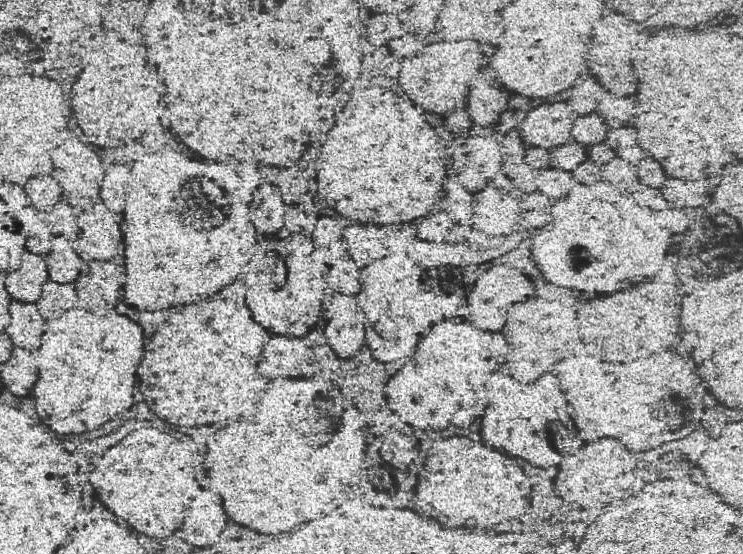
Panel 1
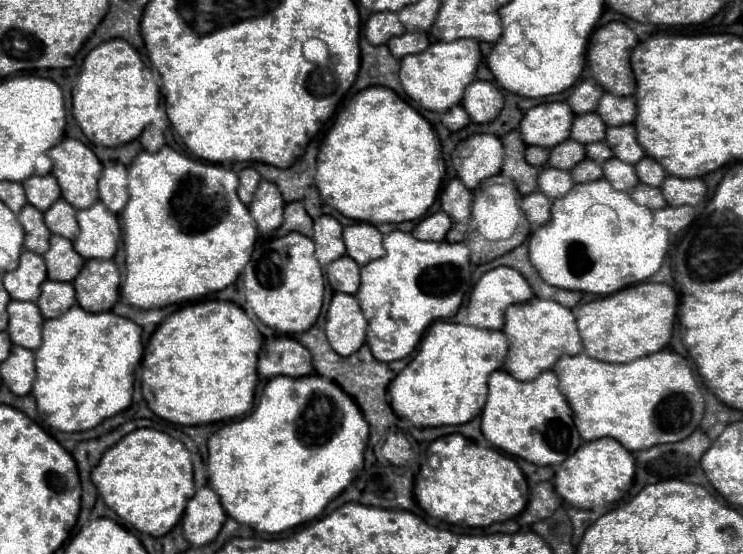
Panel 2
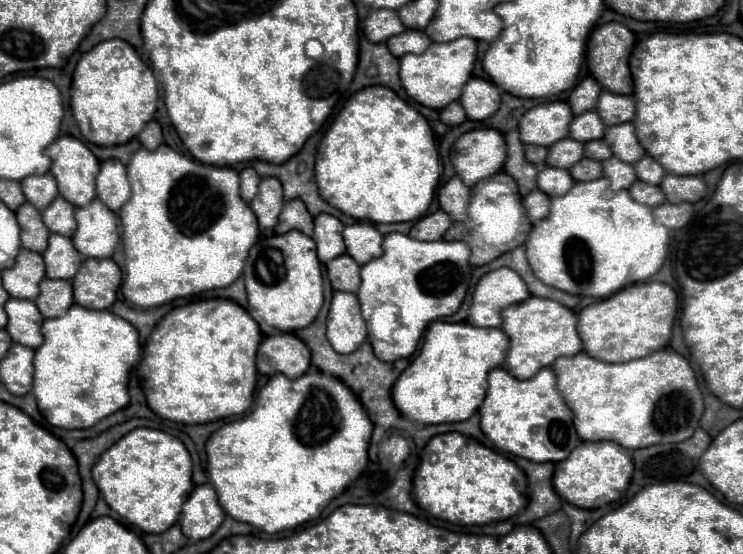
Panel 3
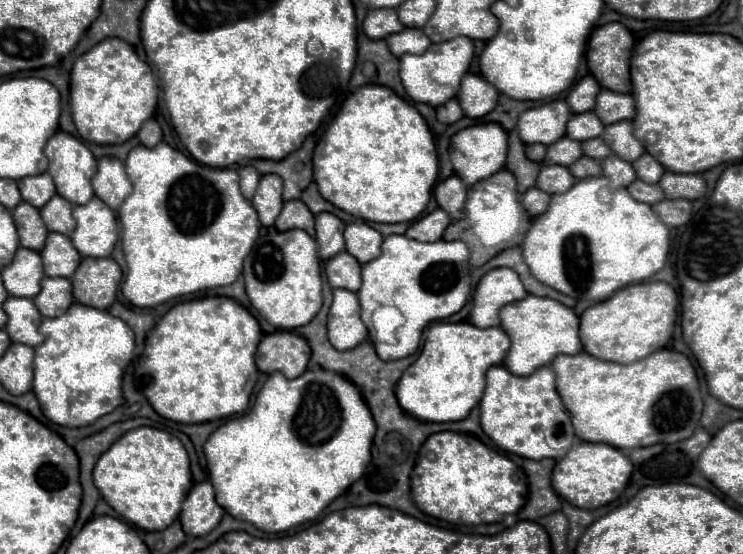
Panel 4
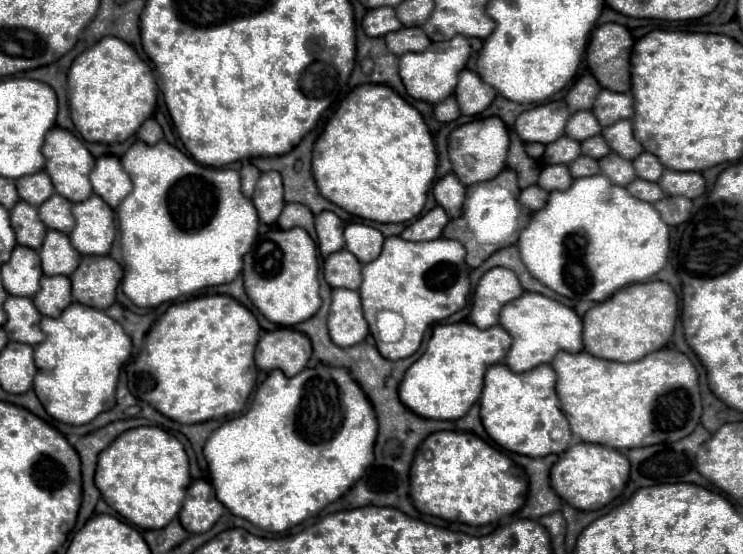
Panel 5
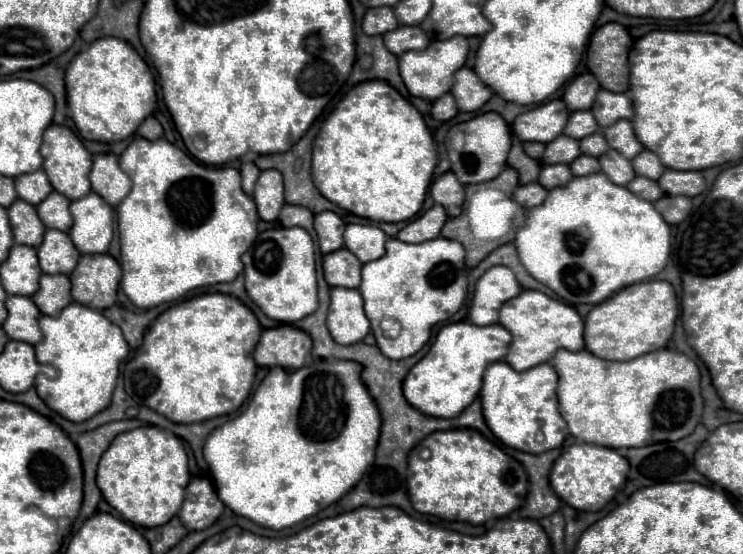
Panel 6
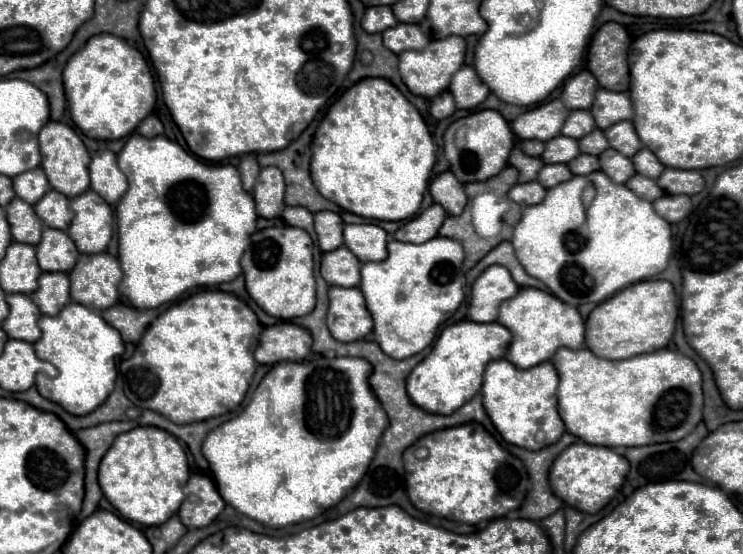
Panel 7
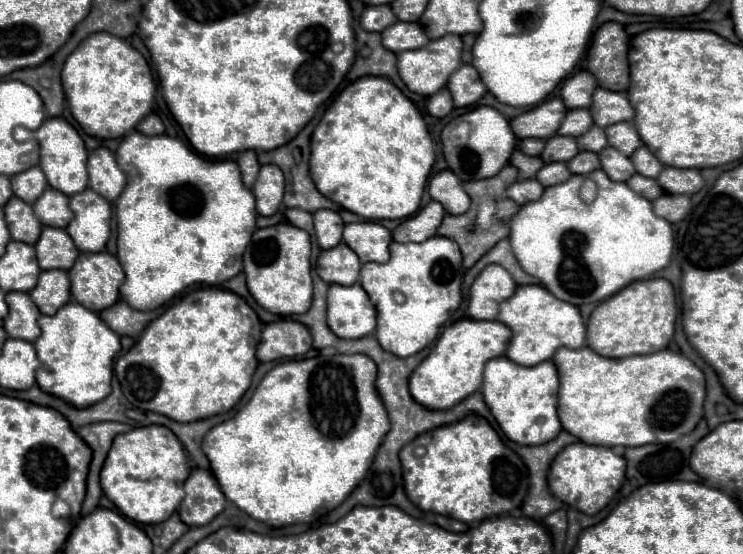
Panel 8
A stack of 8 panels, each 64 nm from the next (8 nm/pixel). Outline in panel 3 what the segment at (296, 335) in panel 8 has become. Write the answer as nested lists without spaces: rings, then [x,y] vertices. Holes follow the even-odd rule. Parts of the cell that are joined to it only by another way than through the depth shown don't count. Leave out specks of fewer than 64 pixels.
[[[294,334],[266,336],[260,344],[256,366],[258,372],[266,376],[282,372],[288,378],[298,378],[310,366],[310,350]]]

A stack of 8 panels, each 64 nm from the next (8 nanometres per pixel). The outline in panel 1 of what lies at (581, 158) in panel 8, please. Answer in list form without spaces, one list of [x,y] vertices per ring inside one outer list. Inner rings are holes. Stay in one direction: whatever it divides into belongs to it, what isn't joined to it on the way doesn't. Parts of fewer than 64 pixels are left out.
[[[584,160],[584,164],[580,164],[580,166],[576,168],[576,172],[572,172],[572,178],[574,178],[578,184],[590,184],[592,180],[600,180],[602,176],[604,176],[602,164],[592,162],[592,160]]]

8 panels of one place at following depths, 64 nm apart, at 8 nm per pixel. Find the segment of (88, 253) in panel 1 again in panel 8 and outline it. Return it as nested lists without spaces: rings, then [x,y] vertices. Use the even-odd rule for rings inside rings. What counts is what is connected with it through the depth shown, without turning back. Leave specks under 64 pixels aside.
[[[86,188],[84,192],[70,196],[70,208],[74,218],[66,232],[72,236],[76,248],[82,252],[102,252],[110,238],[112,204]]]

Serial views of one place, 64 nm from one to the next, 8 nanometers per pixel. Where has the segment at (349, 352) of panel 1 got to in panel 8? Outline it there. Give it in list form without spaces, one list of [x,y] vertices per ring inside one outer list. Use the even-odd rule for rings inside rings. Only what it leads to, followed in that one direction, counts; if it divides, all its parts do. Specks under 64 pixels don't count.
[[[330,284],[328,288],[328,326],[344,340],[364,338],[376,328],[376,310],[360,284],[340,286]]]

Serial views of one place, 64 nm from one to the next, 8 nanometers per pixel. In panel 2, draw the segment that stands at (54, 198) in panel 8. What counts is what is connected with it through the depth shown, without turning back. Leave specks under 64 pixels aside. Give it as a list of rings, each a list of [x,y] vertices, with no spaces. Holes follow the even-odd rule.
[[[64,198],[56,200],[48,212],[44,212],[44,222],[50,228],[50,232],[66,236],[66,238],[76,238],[78,234],[78,222],[76,222],[76,208],[68,204]]]

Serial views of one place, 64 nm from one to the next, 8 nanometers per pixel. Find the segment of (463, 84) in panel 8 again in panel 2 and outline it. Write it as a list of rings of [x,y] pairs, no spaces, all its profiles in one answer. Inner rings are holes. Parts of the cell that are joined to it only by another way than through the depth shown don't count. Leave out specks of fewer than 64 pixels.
[[[472,80],[472,84],[468,84],[468,88],[464,90],[462,106],[472,122],[480,124],[490,122],[500,112],[502,104],[504,104],[502,88],[494,82]]]

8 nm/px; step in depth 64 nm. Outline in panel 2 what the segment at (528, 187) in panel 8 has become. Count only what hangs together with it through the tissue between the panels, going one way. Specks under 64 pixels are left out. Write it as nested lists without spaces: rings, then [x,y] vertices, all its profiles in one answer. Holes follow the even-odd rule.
[[[536,190],[536,192],[530,192],[530,194],[524,194],[522,196],[522,210],[526,212],[528,220],[530,222],[536,222],[536,224],[544,224],[548,218],[550,218],[550,198],[544,196],[544,192]]]

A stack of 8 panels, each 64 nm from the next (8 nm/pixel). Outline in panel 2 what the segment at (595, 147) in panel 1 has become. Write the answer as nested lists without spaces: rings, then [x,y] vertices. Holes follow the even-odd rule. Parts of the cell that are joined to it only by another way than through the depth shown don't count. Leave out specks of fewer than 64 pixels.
[[[596,142],[596,144],[586,146],[586,154],[588,154],[588,158],[604,162],[604,160],[608,160],[612,156],[612,150],[606,146],[606,142]]]

